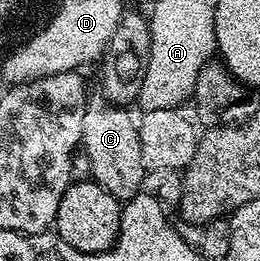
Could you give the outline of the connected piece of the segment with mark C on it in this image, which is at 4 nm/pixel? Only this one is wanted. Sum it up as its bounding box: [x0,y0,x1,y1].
[82,93,147,202]

